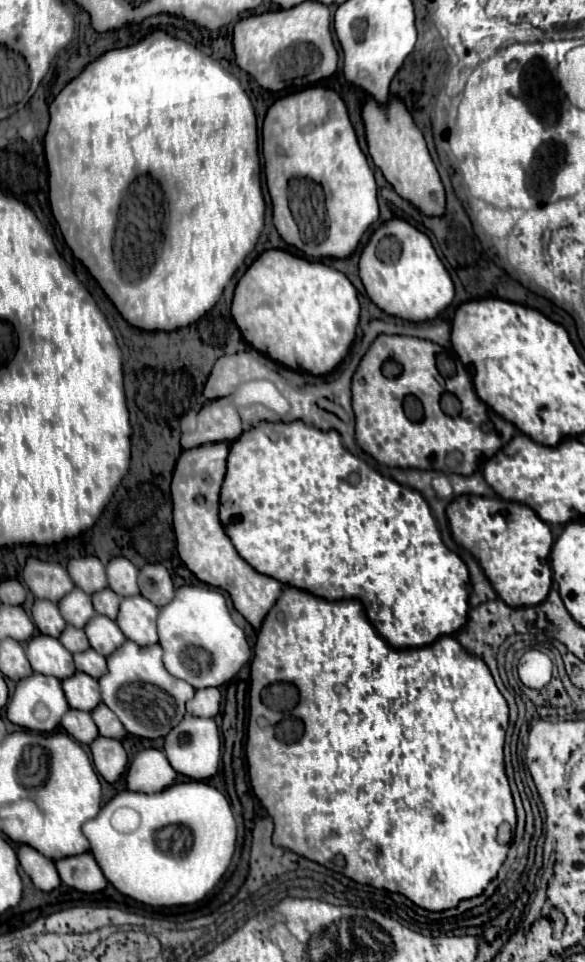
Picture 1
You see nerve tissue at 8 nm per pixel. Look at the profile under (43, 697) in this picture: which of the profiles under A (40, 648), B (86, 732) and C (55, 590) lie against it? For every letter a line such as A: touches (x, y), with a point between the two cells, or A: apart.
A: touches (47, 674)
B: touches (61, 718)
C: apart

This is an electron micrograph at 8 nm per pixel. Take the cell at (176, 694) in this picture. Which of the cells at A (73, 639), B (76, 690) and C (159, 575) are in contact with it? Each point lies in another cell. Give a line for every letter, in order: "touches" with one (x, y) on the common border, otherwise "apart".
A: apart
B: touches (99, 690)
C: apart

